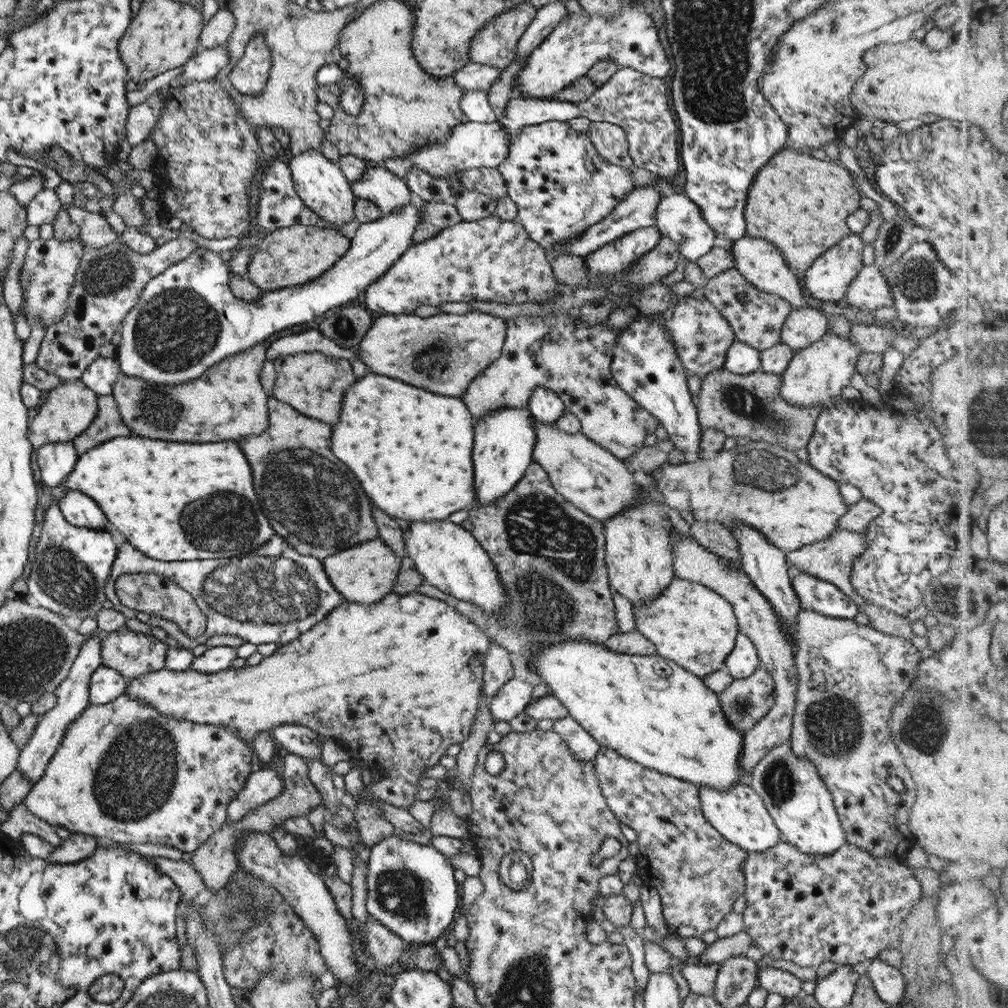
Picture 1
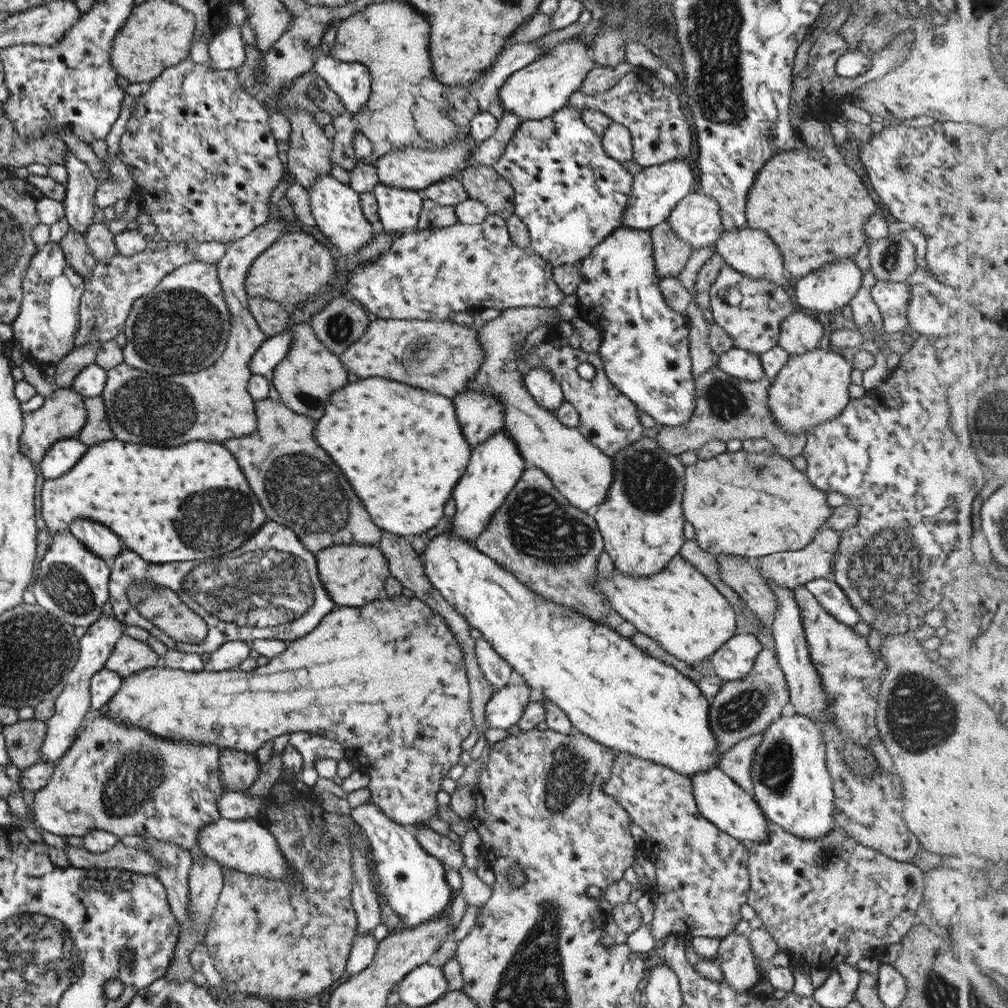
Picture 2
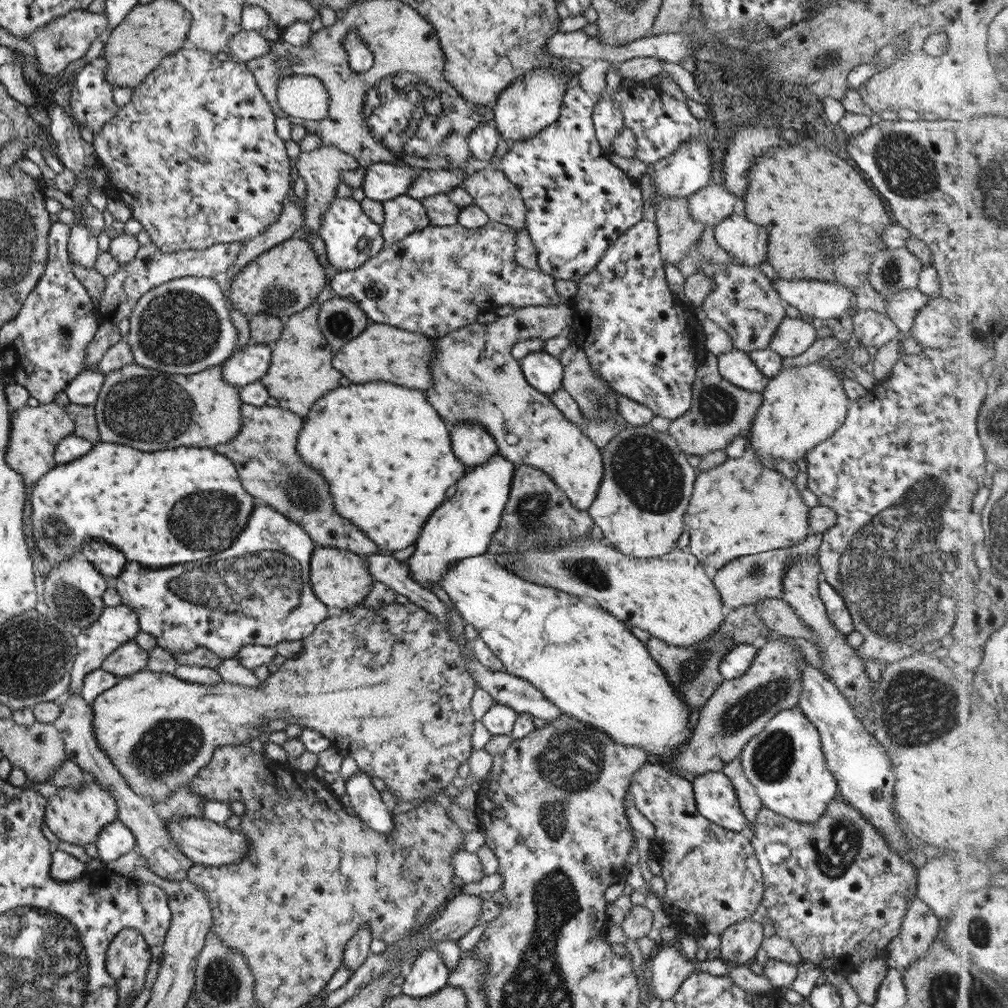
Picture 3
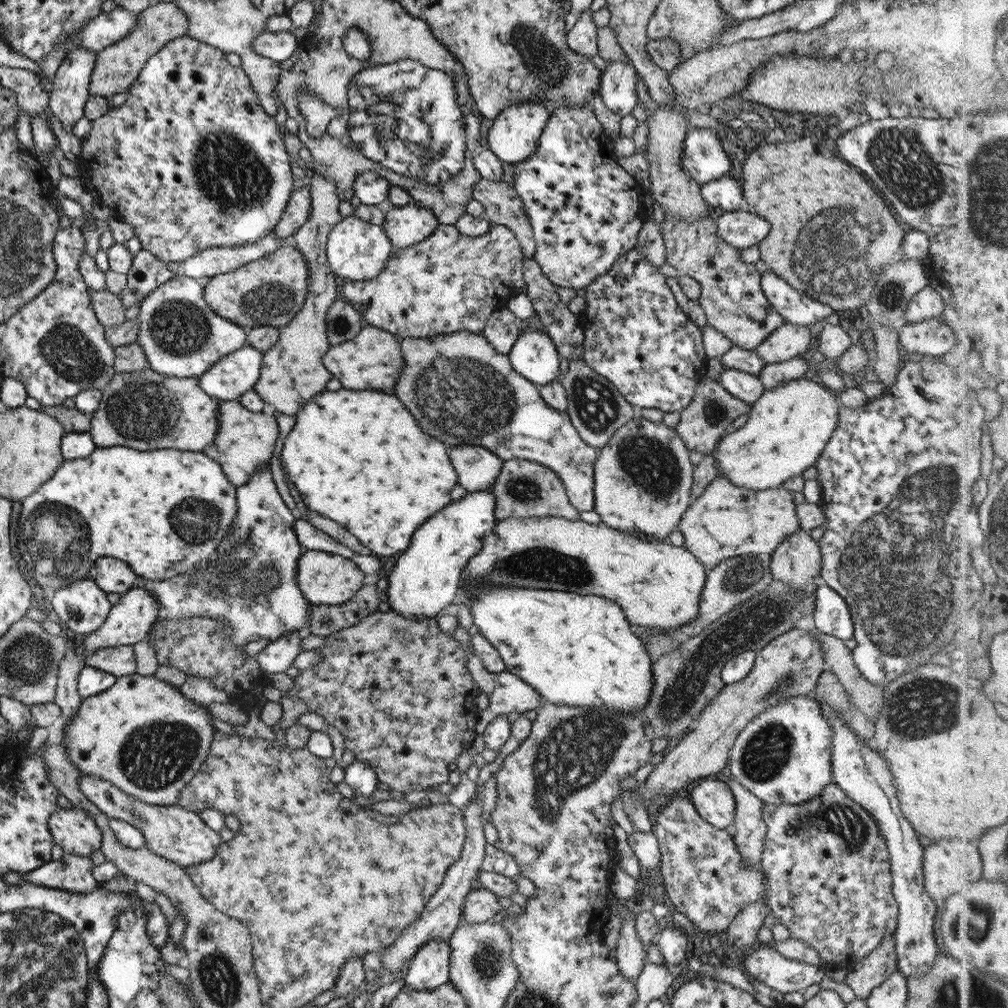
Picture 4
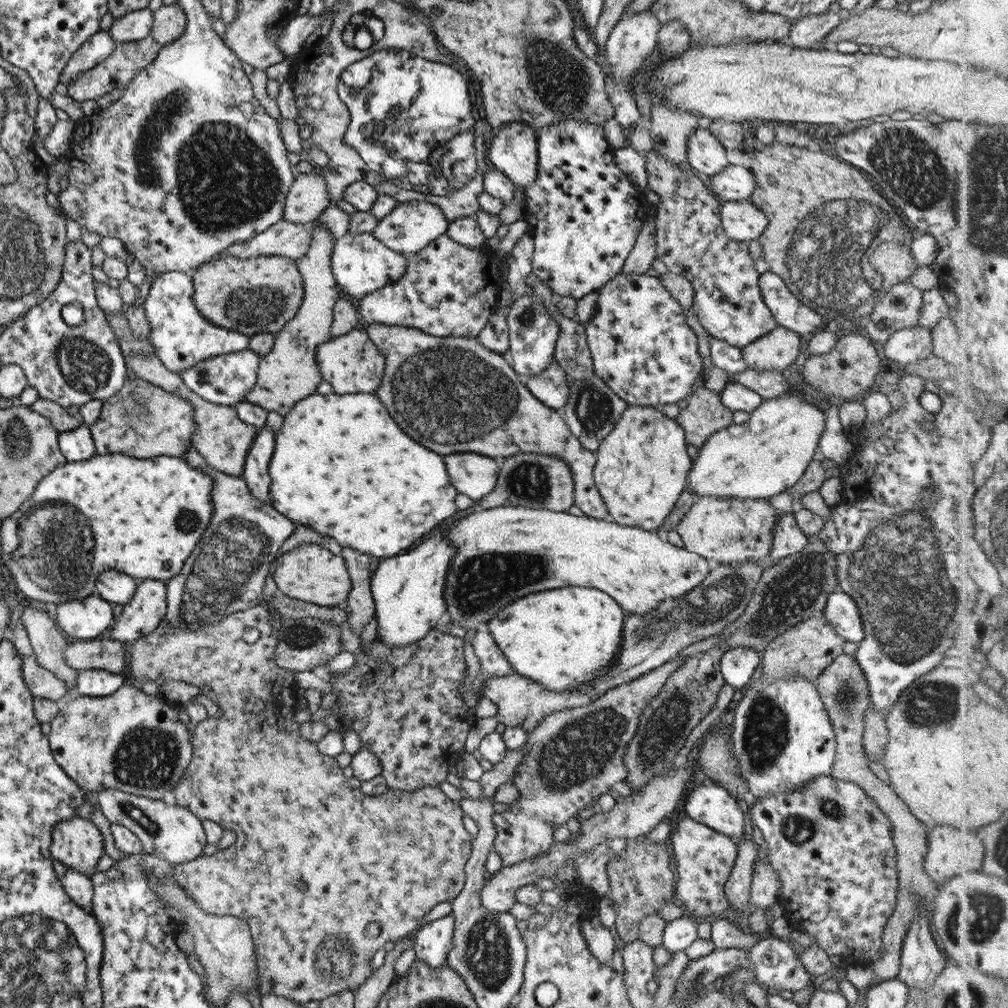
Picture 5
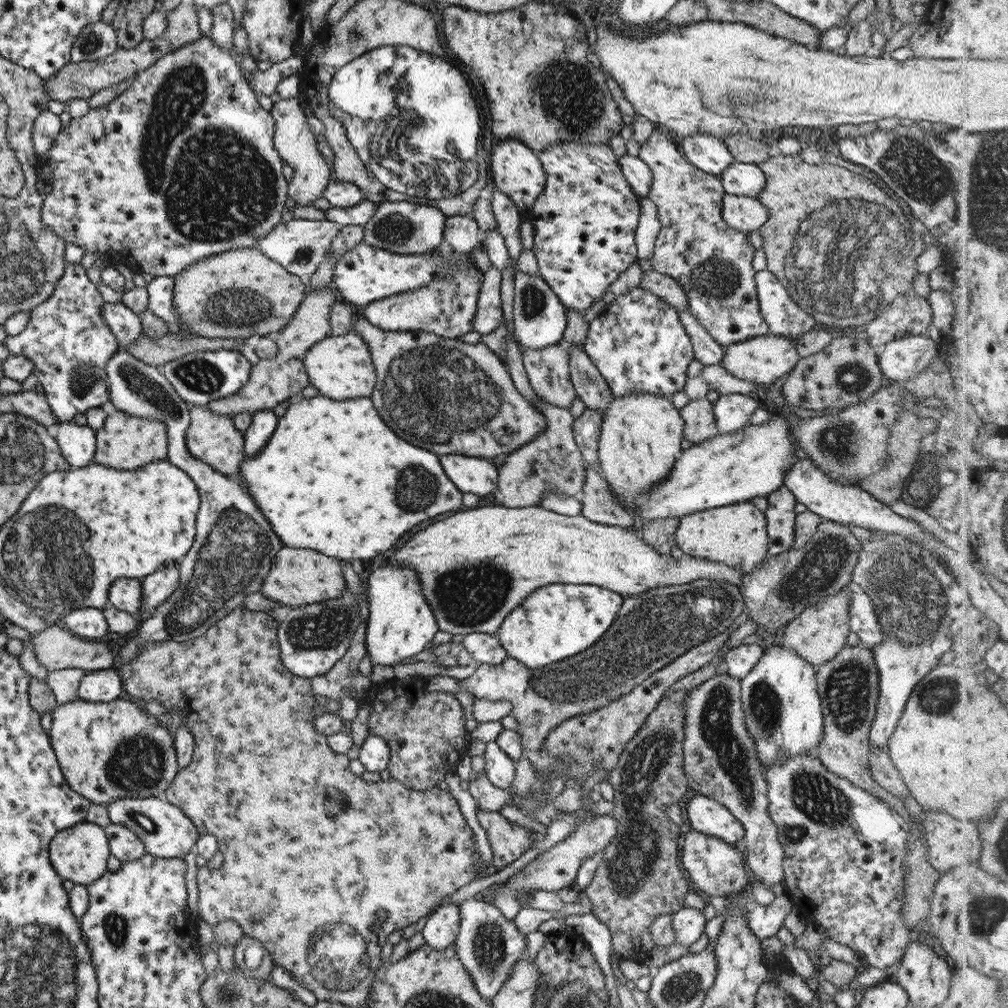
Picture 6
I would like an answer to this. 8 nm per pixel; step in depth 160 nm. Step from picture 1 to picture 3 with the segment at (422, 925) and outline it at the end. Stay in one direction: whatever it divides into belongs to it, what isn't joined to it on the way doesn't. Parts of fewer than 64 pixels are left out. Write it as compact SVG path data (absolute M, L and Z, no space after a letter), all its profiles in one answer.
M363 772L353 773L344 781L344 802L351 806L371 830L382 835L390 835L396 823L388 806L381 801L379 793L371 785L370 777Z

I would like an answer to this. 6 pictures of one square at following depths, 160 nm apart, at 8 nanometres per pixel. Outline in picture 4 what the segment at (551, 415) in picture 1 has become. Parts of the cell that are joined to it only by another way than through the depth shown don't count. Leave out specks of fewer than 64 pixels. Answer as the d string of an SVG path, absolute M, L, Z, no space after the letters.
M520 322L517 338L506 354L511 368L534 385L558 379L558 354L552 340L542 330L527 328Z

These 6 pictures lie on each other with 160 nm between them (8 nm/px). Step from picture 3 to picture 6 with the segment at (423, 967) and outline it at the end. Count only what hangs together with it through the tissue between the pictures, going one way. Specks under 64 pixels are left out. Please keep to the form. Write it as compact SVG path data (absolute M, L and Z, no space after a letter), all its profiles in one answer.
M443 902L419 924L423 940L432 949L448 947L456 939L460 926L460 906Z

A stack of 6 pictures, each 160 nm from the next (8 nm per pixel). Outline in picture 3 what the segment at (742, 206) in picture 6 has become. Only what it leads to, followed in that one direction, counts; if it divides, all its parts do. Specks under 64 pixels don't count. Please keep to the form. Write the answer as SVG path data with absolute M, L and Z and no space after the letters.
M731 213L712 229L715 242L728 252L735 265L759 269L761 262L767 262L767 230L763 226Z

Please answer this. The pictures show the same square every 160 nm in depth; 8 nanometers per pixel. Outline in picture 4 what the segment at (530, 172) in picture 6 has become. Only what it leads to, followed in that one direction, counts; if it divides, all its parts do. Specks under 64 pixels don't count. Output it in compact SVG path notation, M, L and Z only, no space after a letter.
M520 102L504 108L493 119L491 128L487 132L486 140L489 150L499 161L509 164L523 163L535 151L535 146L537 146L538 139L543 128L545 128L545 124L547 124L547 120L549 120L550 114L551 112L548 111L544 102L542 104L538 102Z

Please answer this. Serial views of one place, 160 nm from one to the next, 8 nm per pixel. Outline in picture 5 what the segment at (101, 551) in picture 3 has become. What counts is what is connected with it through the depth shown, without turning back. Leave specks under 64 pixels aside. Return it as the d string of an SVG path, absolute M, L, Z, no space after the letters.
M115 569L106 570L97 576L95 594L107 603L125 605L136 589L137 580Z

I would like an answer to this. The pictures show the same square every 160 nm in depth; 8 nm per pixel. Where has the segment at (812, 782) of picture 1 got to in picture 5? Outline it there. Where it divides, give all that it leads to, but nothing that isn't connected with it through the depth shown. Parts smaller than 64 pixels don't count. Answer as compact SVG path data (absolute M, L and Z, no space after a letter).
M792 676L767 684L755 677L737 694L731 708L733 720L730 724L729 746L736 758L740 777L747 782L751 794L749 797L753 798L752 804L765 795L796 789L808 783L814 776L830 774L835 755L835 736L813 682Z

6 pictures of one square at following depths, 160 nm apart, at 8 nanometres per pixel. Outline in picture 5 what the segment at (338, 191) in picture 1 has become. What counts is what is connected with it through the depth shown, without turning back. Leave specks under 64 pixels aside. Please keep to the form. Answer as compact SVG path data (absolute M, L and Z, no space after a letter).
M346 232L334 241L330 255L330 271L334 281L345 294L359 299L382 286L399 280L406 271L406 256L393 252L373 238L371 232Z

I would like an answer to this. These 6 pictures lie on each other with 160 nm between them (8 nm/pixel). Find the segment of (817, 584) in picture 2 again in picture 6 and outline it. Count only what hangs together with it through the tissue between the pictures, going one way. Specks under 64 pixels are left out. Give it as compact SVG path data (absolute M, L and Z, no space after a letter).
M856 589L852 591L849 599L847 625L849 632L855 633L859 638L859 644L865 648L873 648L886 638L886 635L881 634L869 596Z

